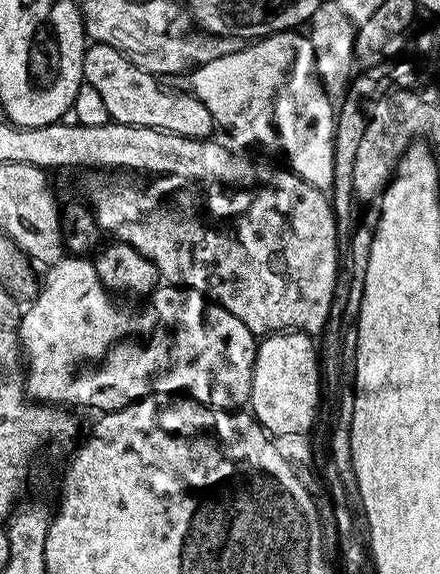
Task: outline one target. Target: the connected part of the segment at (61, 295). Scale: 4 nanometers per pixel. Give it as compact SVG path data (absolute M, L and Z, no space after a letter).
M63 257L46 271L49 272L40 280L37 294L24 308L19 328L19 350L23 356L23 391L30 400L50 405L64 405L69 409L94 407L97 413L118 411L127 405L136 403L139 399L145 399L148 395L176 396L178 393L193 399L196 403L203 403L206 407L241 409L248 404L251 393L251 373L255 365L259 339L251 329L247 329L247 325L243 325L243 321L239 321L239 317L235 317L227 309L210 301L199 291L190 291L187 287L161 285L154 290L151 298L146 302L150 303L142 311L128 311L127 308L120 307L113 300L116 298L109 288L103 285L103 281L99 281L96 262L89 257Z

